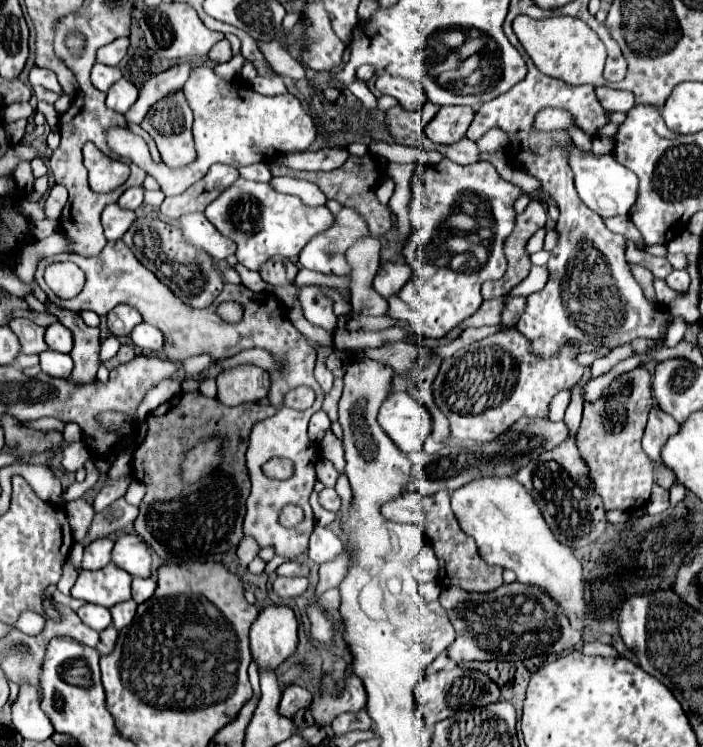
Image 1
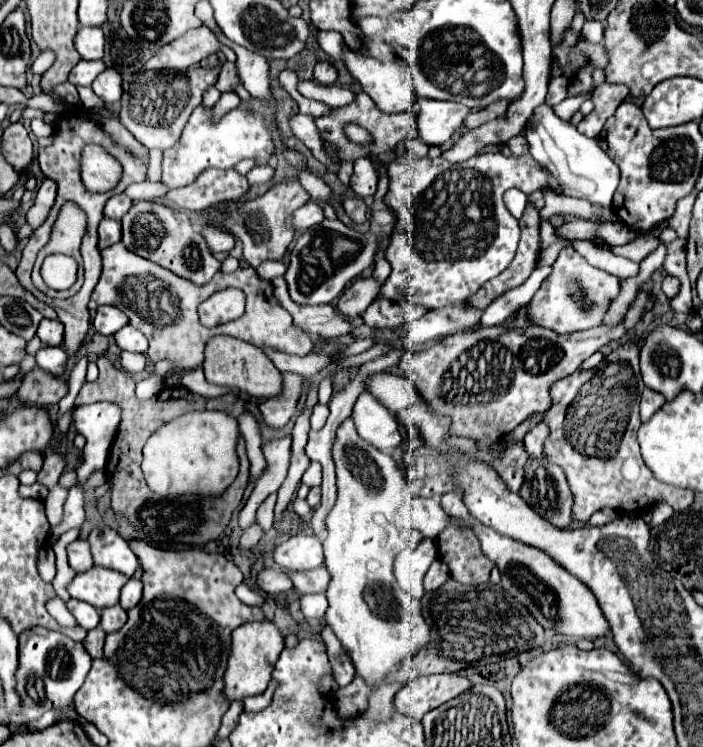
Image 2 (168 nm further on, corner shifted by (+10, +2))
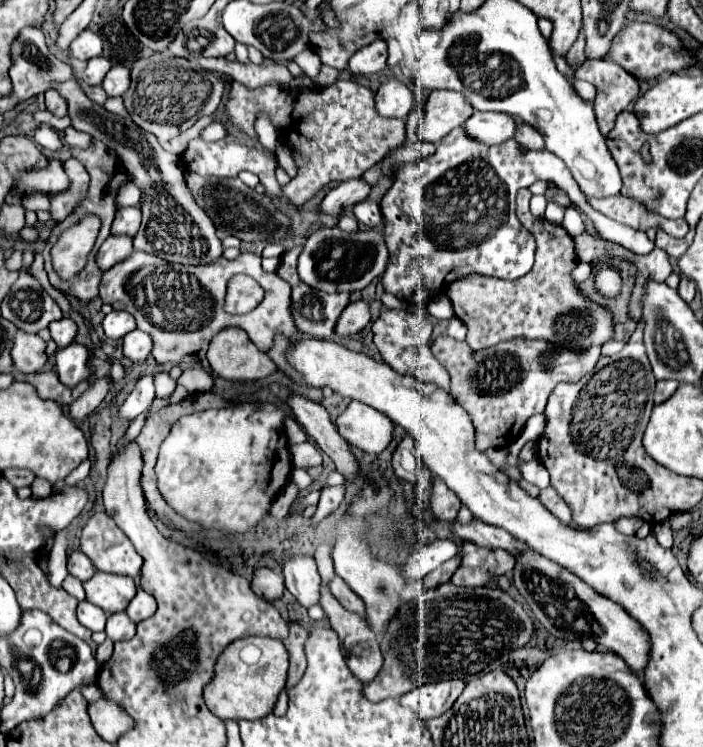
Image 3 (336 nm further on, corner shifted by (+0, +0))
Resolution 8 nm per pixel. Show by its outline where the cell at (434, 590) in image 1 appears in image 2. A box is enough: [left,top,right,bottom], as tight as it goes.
[396,539,436,599]

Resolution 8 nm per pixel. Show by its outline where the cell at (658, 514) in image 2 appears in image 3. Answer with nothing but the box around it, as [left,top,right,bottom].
[654,521,672,549]

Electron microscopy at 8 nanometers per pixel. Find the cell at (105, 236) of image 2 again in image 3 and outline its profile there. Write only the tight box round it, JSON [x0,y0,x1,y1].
[96,235,134,271]

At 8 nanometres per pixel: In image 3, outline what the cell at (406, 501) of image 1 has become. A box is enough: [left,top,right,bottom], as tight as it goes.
[452,521,528,557]

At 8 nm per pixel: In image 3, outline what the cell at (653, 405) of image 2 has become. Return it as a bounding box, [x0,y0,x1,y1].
[654,379,680,405]

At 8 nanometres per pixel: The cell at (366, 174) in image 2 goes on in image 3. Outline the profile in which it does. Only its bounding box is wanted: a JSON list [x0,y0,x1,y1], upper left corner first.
[354,199,382,227]

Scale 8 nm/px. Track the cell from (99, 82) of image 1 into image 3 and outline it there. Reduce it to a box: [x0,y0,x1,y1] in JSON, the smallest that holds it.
[82,57,110,85]

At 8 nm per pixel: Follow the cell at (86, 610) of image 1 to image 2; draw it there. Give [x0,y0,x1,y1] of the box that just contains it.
[68,599,100,631]

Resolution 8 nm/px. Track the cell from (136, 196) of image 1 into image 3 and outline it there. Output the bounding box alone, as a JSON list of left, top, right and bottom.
[112,207,140,237]

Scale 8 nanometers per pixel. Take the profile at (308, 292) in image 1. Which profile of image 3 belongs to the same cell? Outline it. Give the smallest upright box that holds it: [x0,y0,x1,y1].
[298,227,388,293]

